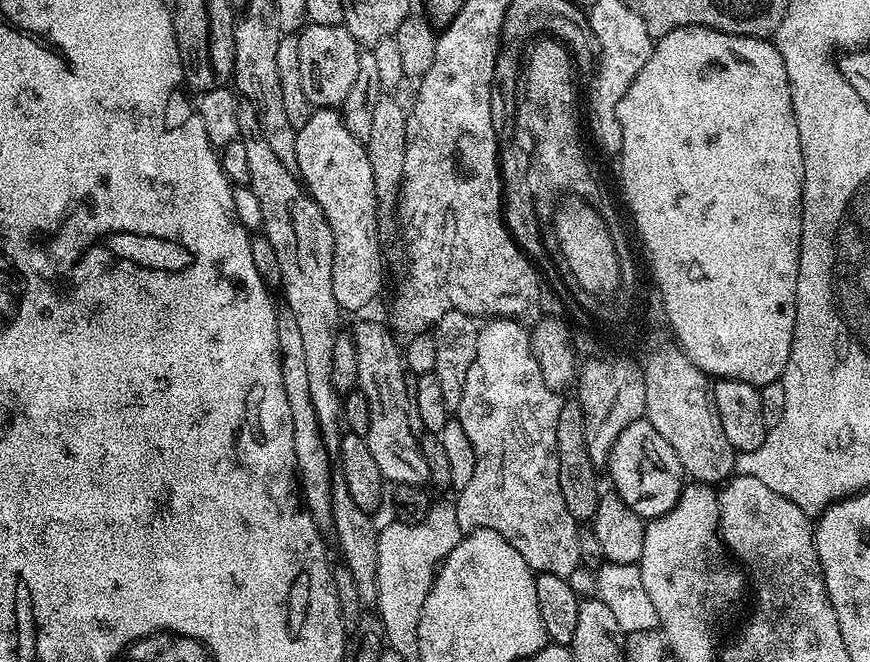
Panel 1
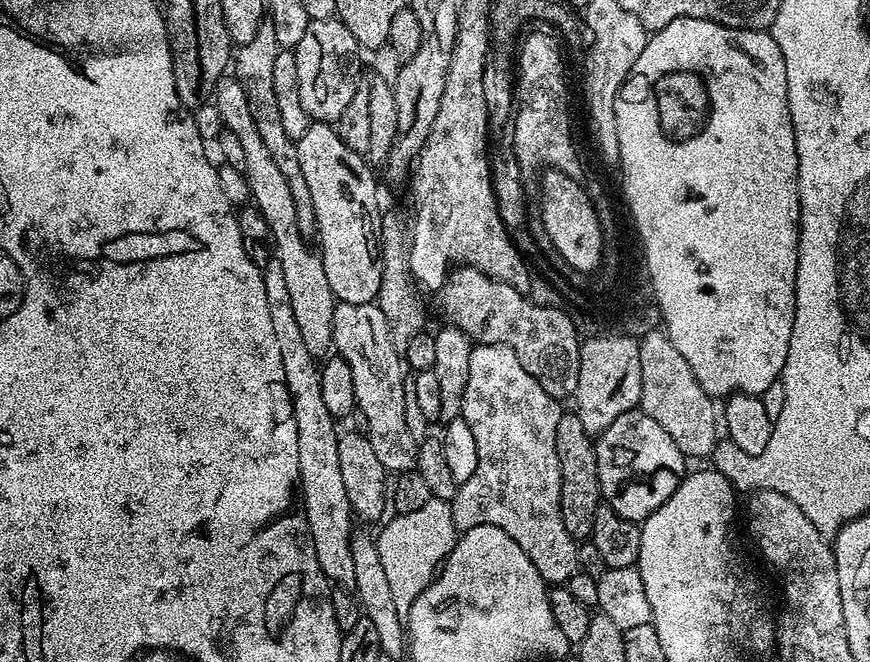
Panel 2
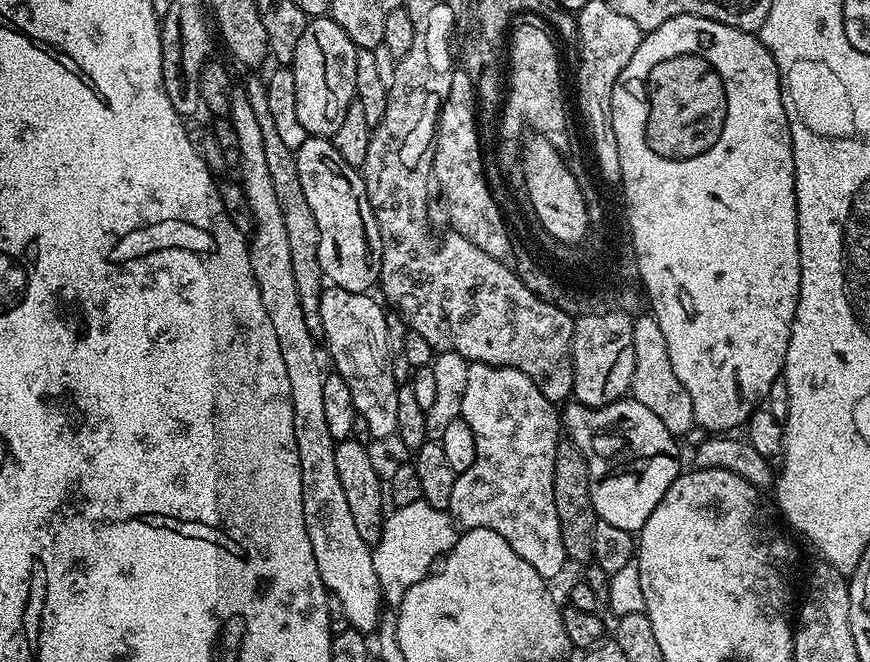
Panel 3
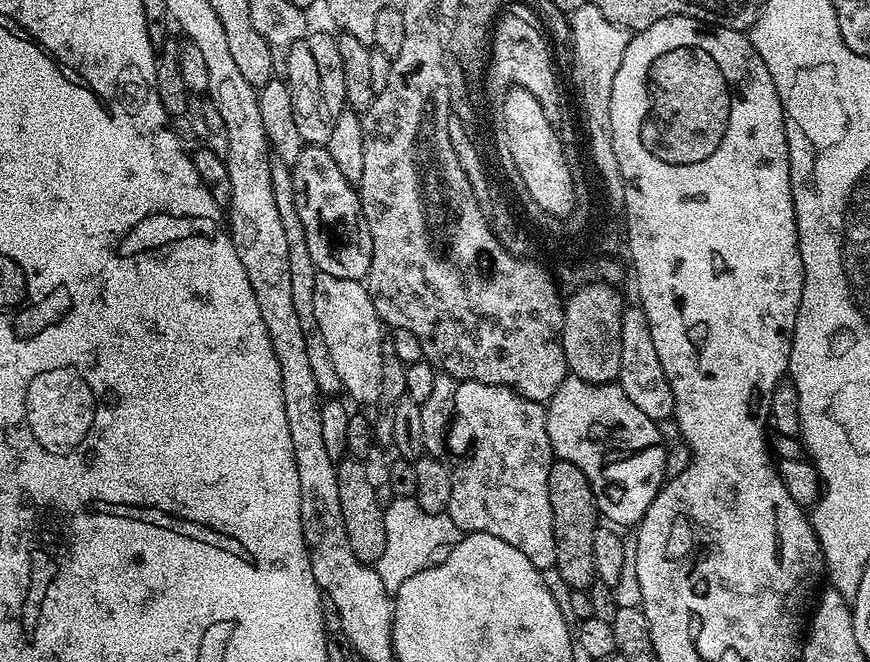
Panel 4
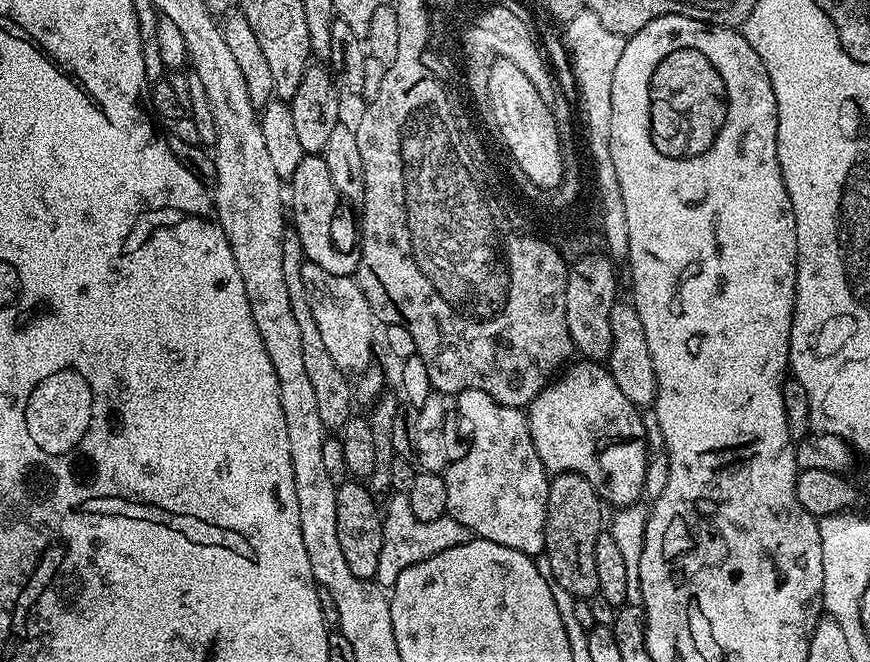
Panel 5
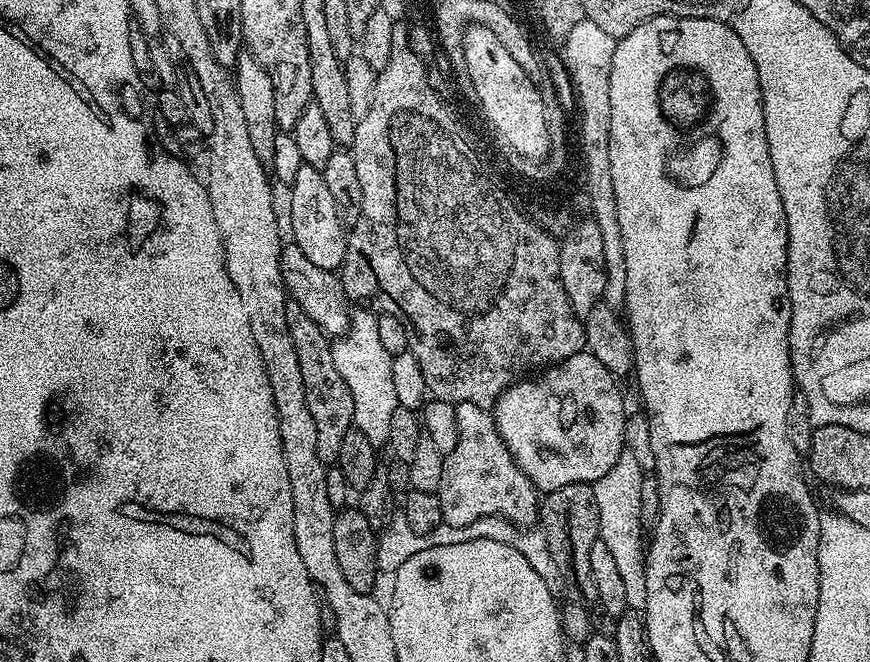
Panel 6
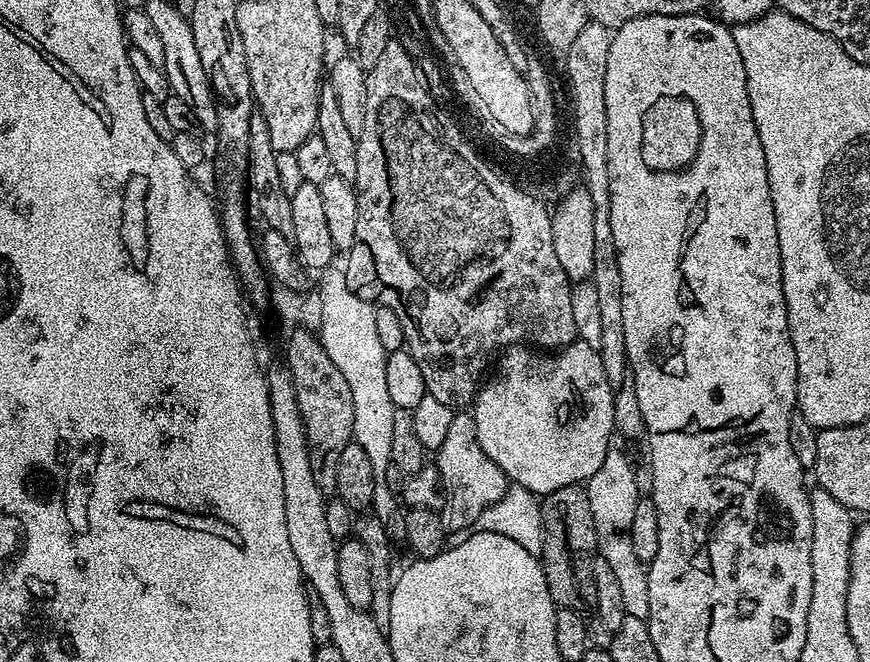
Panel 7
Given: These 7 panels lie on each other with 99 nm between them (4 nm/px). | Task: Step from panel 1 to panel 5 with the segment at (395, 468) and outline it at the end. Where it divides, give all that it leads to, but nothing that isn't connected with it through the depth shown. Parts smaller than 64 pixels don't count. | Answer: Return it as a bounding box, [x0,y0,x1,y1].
[302,262,374,374]

